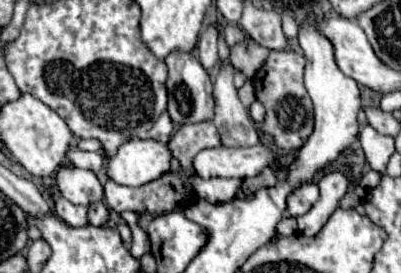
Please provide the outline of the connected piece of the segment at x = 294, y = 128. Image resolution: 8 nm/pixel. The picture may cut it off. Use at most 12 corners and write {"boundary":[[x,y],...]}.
{"boundary":[[271,52],[253,78],[267,118],[283,150],[313,132],[305,58]]}

